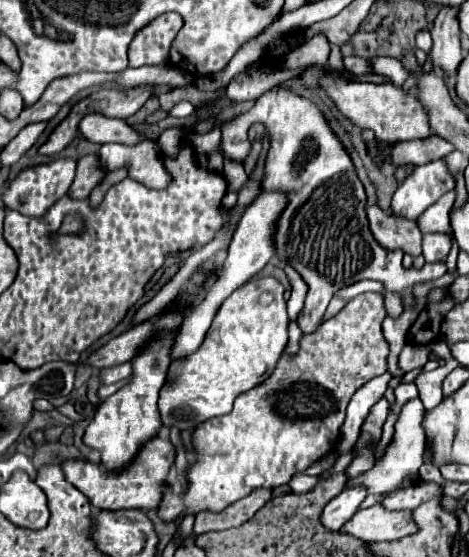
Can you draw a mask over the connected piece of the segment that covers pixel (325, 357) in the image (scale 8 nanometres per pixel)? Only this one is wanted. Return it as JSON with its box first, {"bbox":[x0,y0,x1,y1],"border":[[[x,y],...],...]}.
{"bbox":[158,293,388,521],"border":[[[364,293],[364,295],[358,295],[358,297],[350,299],[348,305],[346,305],[338,315],[334,315],[332,319],[326,319],[326,321],[320,325],[320,329],[318,329],[316,333],[302,337],[302,341],[300,341],[300,351],[298,351],[296,357],[286,357],[286,355],[282,355],[282,359],[278,361],[276,371],[274,371],[260,387],[250,389],[248,393],[242,393],[242,395],[236,399],[232,413],[222,415],[222,417],[216,417],[216,419],[206,421],[204,425],[200,425],[200,427],[194,431],[196,463],[192,465],[192,469],[190,469],[190,473],[188,473],[190,485],[188,485],[188,489],[182,491],[182,493],[174,493],[172,489],[168,489],[166,495],[164,495],[164,499],[162,499],[162,503],[160,503],[160,507],[158,507],[158,515],[160,515],[164,521],[176,521],[180,513],[184,513],[184,515],[194,513],[194,515],[196,515],[196,513],[206,511],[206,509],[218,513],[218,511],[226,509],[228,505],[232,505],[234,501],[246,497],[248,493],[252,493],[252,491],[258,489],[258,487],[274,489],[274,487],[280,487],[280,485],[284,485],[284,483],[288,483],[288,481],[292,479],[292,475],[304,473],[304,471],[306,471],[310,465],[314,465],[318,459],[322,459],[324,455],[328,455],[330,451],[334,451],[334,449],[336,449],[336,443],[338,443],[340,425],[344,423],[344,417],[346,417],[346,407],[348,407],[350,397],[352,397],[366,381],[370,381],[370,379],[374,379],[374,377],[386,373],[386,369],[388,369],[388,367],[386,367],[388,341],[386,341],[384,335],[382,335],[382,321],[384,321],[384,317],[386,317],[386,309],[384,309],[384,297],[382,297],[382,293]]]}

